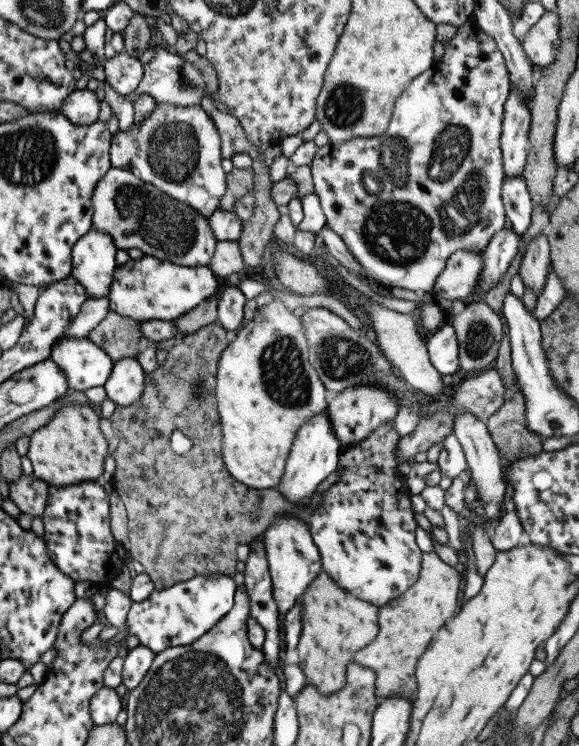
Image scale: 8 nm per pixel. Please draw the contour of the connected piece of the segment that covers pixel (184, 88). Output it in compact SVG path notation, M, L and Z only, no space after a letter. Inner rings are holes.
M156 47L154 58L143 67L143 77L135 95L145 92L157 103L170 103L179 107L200 105L203 96L206 95L207 86L203 74L178 54L170 54L164 48Z

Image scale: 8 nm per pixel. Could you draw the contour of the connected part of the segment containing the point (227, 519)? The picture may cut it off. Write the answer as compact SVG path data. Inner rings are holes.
M218 321L181 336L167 352L166 360L152 372L146 373L146 386L140 398L131 405L117 405L110 420L119 445L113 453L116 472L112 480L128 517L129 552L133 560L144 567L152 579L156 592L173 584L190 580L198 575L220 574L233 577L236 571L236 548L250 545L254 538L275 522L277 515L290 514L308 523L312 512L320 504L322 495L316 493L308 500L307 507L288 504L278 489L249 489L236 481L222 456L222 427L215 395L217 364L222 351L230 342L229 332ZM174 430L181 430L192 442L192 449L178 456L170 450L168 438Z

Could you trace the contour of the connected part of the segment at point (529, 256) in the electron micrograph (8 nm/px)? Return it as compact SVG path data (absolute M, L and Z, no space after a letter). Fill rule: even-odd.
M547 231L536 234L525 247L522 264L518 274L526 287L535 290L537 296L542 292L548 269L551 266L551 250Z

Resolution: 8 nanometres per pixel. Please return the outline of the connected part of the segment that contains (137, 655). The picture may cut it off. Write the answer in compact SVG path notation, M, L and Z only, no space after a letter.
M142 645L130 649L123 657L122 684L130 691L136 688L147 675L156 655L151 648Z

